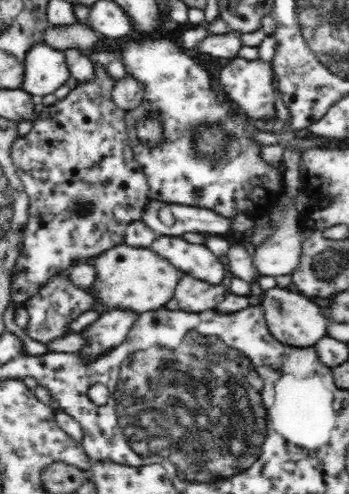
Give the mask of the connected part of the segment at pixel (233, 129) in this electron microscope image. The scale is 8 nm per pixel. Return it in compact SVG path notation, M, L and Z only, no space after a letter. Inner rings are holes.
M166 35L158 37L138 37L130 41L116 41L116 53L120 53L127 74L137 79L143 86L143 98L136 109L125 112L126 127L133 146L135 160L141 163L149 185L149 196L169 204L182 204L212 210L214 214L234 219L245 214L252 219L263 217L274 207L280 195L285 193L282 162L279 166L264 162L258 145L252 139L250 123L246 117L238 115L236 109L226 99L218 99L209 70L196 63L194 57L186 55ZM142 117L159 118L163 132L158 144L150 147L137 134L136 123Z

